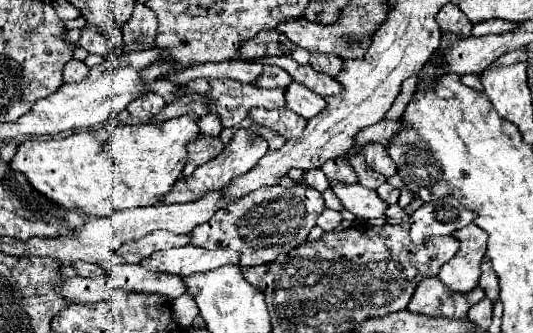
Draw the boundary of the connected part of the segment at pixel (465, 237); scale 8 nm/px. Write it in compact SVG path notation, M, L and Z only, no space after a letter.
M465 225L463 229L451 233L451 237L459 241L459 251L441 267L439 279L459 293L469 293L479 283L479 265L485 255L487 233L477 225Z

